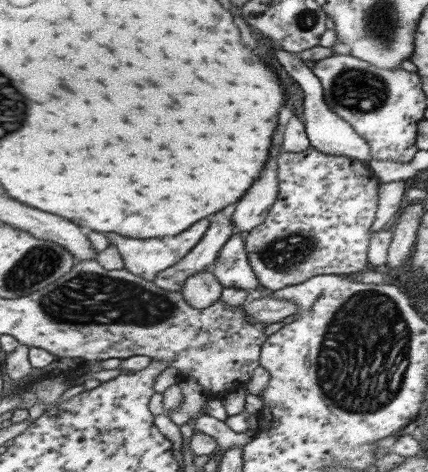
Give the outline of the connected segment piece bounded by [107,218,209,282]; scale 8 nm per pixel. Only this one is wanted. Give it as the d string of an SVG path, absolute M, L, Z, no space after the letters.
M205 218L203 222L191 226L191 230L179 234L179 236L171 236L171 238L147 238L147 240L139 240L139 238L125 238L121 234L107 234L109 240L119 248L121 256L123 256L124 264L127 264L127 271L135 274L135 276L141 276L149 282L155 280L158 272L168 270L173 266L178 265L183 259L202 241L202 238L206 236L206 232L209 230L209 220Z

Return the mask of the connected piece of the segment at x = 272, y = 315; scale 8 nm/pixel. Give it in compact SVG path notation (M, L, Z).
M272 294L242 307L248 313L251 324L271 325L285 320L287 316L294 316L299 311L299 306L295 302L277 300Z

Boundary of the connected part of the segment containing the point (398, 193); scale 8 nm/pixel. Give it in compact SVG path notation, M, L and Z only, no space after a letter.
M397 180L397 182L379 183L377 190L377 208L370 226L370 233L387 227L387 222L399 210L399 202L407 188L404 181Z

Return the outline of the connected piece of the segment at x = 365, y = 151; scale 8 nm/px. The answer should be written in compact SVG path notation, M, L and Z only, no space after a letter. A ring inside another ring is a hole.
M279 49L277 52L281 64L289 70L289 74L299 82L299 88L303 92L303 116L301 121L304 124L304 131L309 141L309 147L322 151L323 154L339 155L355 160L371 160L368 144L345 122L339 118L325 104L322 95L322 86L319 79L312 73L310 64L303 62L295 52L287 52Z

